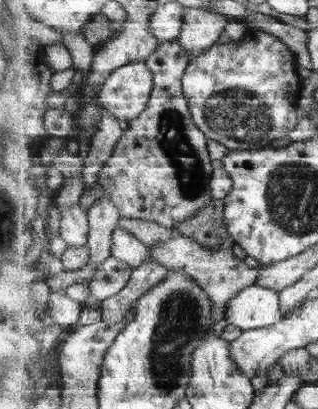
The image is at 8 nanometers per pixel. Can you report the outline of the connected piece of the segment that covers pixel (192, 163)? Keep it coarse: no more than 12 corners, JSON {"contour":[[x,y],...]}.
{"contour":[[180,40],[147,60],[150,106],[87,185],[177,229],[214,199]]}

